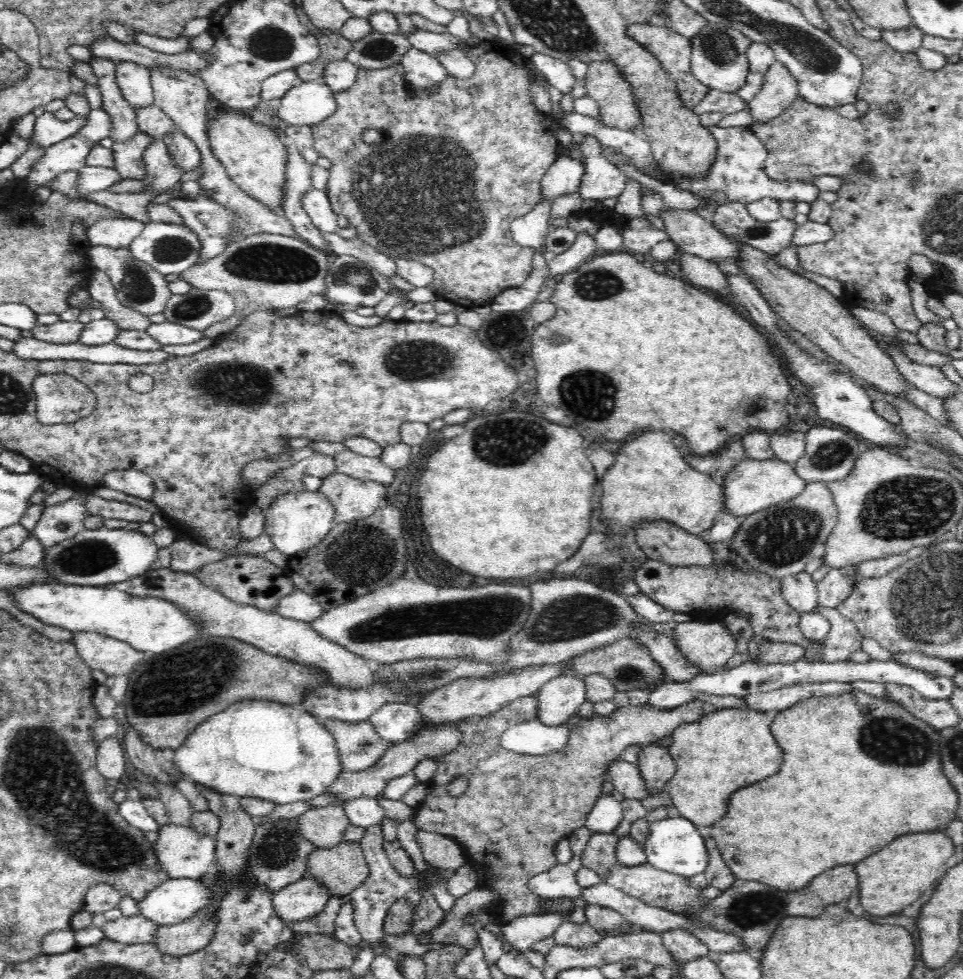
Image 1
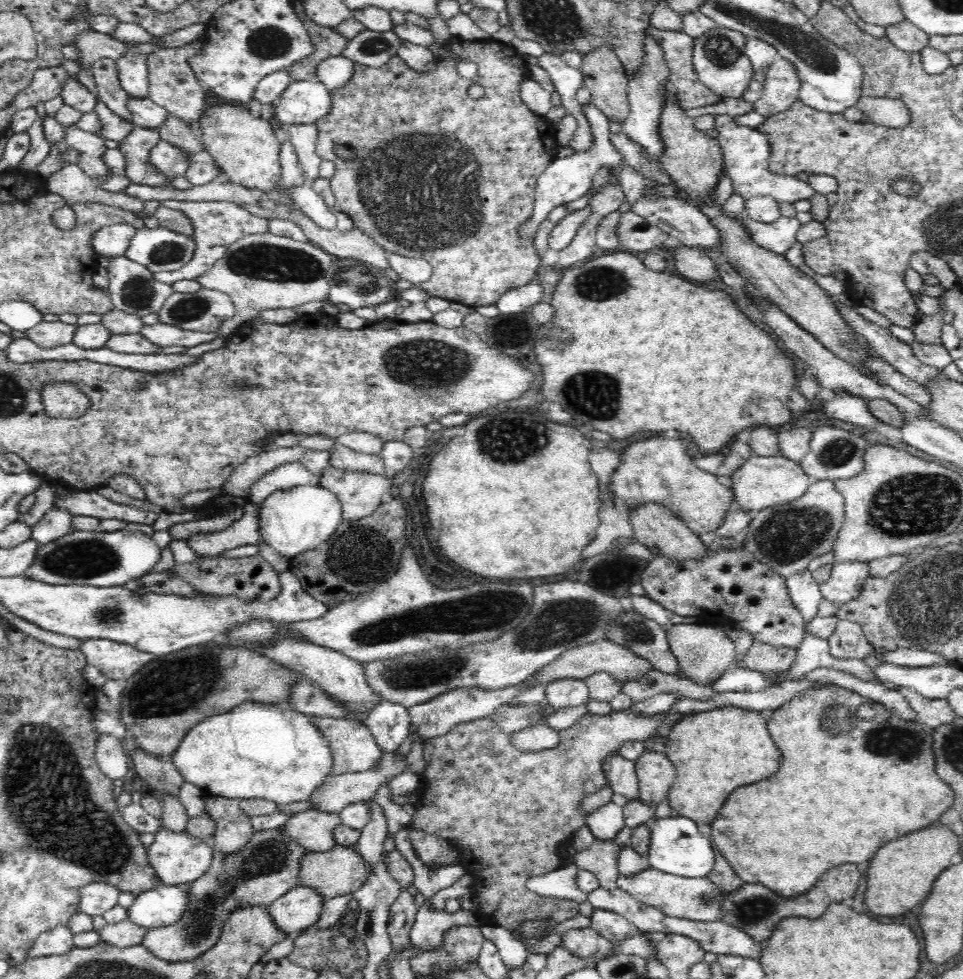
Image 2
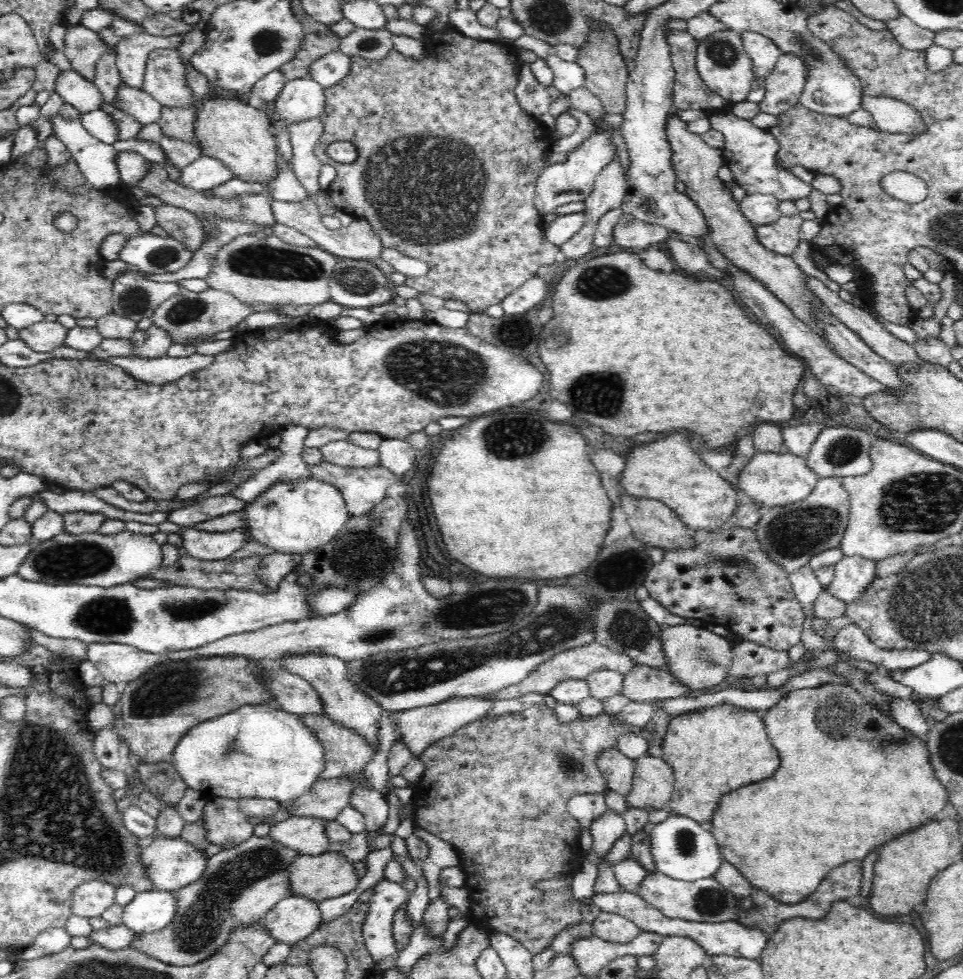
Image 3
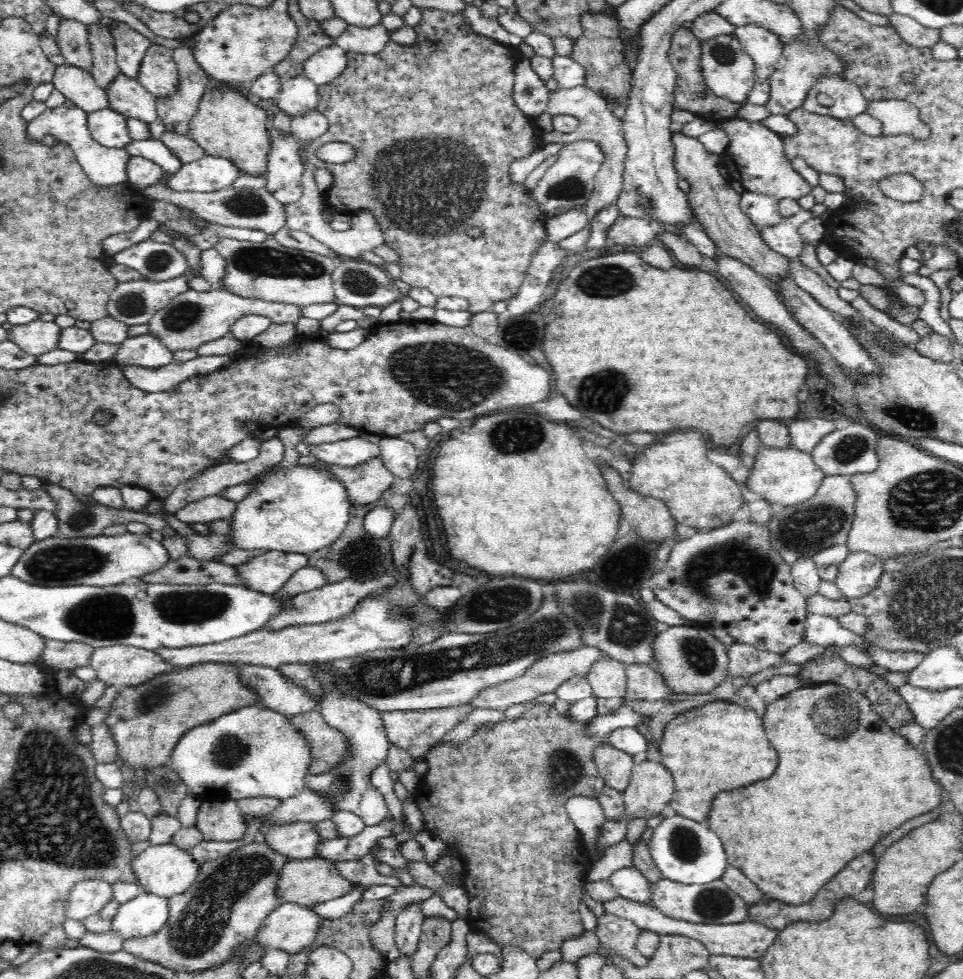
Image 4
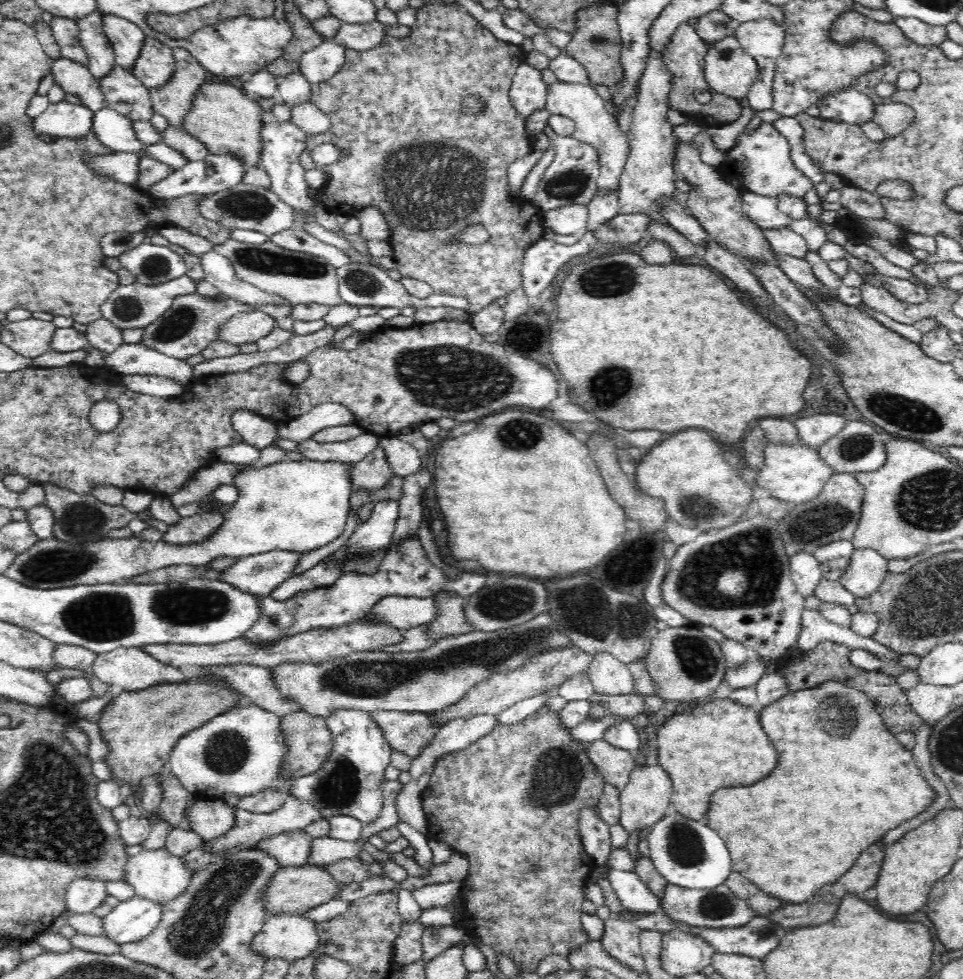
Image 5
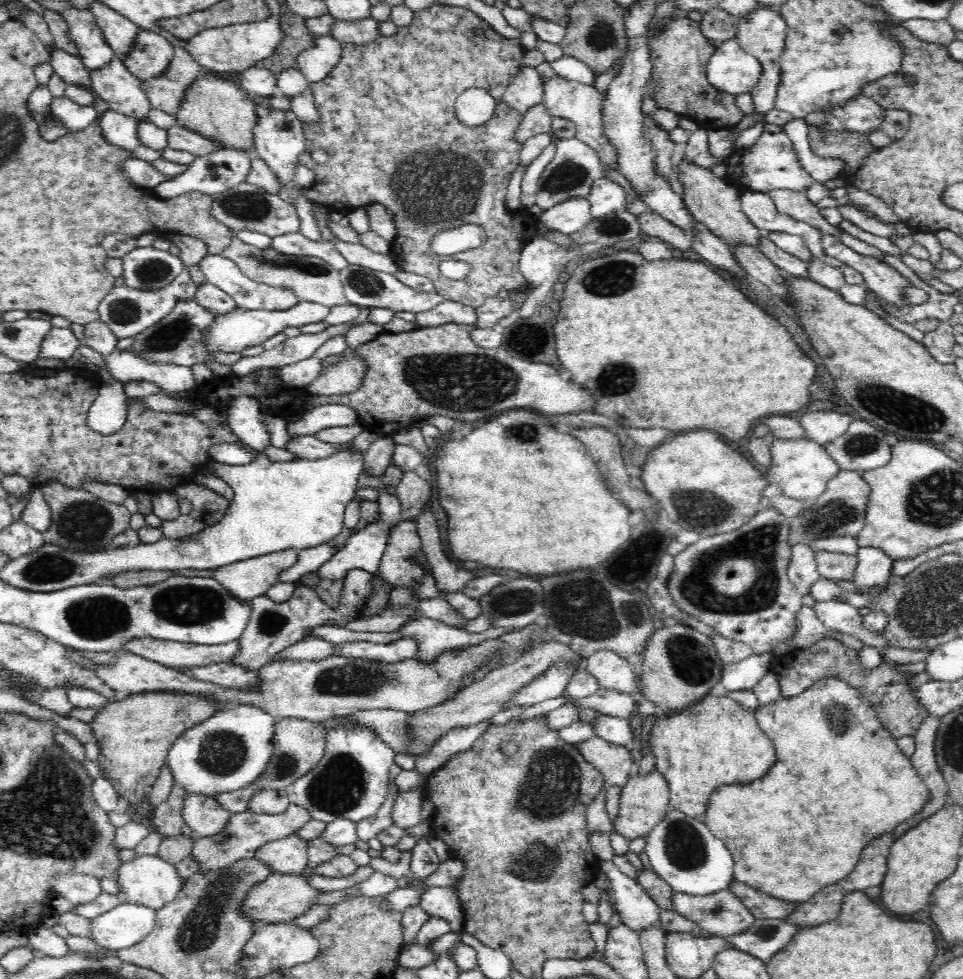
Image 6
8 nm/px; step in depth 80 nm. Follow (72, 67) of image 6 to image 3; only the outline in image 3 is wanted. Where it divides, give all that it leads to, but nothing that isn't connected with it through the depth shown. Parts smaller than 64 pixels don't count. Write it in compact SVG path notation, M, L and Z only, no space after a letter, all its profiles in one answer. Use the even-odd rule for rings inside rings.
M62 70L56 84L53 86L55 92L58 92L66 104L72 104L81 113L92 112L100 109L100 105L105 102L101 92L96 88L96 85L89 80L86 80L81 74L74 70Z

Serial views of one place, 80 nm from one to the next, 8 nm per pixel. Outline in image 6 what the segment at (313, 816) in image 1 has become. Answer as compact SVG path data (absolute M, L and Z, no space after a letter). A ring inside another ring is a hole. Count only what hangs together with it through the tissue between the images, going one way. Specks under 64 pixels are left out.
M292 834L282 840L268 842L256 850L256 858L271 866L273 872L301 874L308 866L308 842Z

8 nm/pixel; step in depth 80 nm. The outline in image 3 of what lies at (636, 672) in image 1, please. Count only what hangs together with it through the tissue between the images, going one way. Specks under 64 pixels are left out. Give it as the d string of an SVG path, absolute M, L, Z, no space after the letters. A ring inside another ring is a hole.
M598 641L591 642L590 644L562 651L561 653L555 654L550 660L543 662L534 672L530 672L522 682L508 686L504 690L498 690L498 692L492 692L486 697L496 702L499 700L510 700L517 696L526 694L527 692L536 692L540 694L549 694L549 692L559 682L568 679L582 679L584 680L592 672L596 670L602 670L602 668L609 668L610 670L620 671L622 674L630 674L634 670L634 666L638 664L632 662L632 659L626 655L626 653L614 651L614 649L608 648L608 646L598 643Z

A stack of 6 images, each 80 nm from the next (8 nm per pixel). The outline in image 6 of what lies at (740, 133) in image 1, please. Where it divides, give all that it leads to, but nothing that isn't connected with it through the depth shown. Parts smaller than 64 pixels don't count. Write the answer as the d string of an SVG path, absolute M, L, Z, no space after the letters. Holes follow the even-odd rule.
M766 123L764 132L748 148L736 149L725 160L727 177L735 187L766 194L770 190L791 190L806 193L815 180L799 163L798 155L793 149L792 141L783 127Z

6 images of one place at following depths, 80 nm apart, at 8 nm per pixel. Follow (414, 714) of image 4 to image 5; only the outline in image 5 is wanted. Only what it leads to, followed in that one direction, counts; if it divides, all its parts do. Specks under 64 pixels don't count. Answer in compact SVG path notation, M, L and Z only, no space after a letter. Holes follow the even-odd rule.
M374 710L370 713L382 729L390 747L413 759L434 740L440 729L434 723L432 713L395 710Z

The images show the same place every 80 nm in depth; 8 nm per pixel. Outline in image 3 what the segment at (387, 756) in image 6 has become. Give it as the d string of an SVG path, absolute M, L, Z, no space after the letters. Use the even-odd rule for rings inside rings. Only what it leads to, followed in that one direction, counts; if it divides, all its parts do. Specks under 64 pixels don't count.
M302 653L283 656L277 660L275 665L288 670L292 674L300 675L310 682L318 691L322 703L324 703L326 716L344 725L344 727L354 730L354 733L362 735L370 743L370 747L374 749L375 754L378 742L377 728L382 707L352 681L352 675L350 675L348 670L348 661L332 655ZM364 768L362 770L356 770L356 772L352 772L352 774L344 774L342 777L348 775L350 779L354 779L354 792L352 792L352 798L350 798L350 806L354 806L365 819L365 830L368 831L368 847L372 848L372 844L374 844L374 840L381 835L381 830L384 829L386 825L386 821L388 820L389 815L389 807L386 802L386 798L380 791L367 786L365 782L363 782L364 778Z

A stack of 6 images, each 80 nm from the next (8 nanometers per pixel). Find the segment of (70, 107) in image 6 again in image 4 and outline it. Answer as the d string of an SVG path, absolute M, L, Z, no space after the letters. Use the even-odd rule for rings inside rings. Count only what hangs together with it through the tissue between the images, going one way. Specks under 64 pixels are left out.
M61 105L53 109L47 108L38 118L28 123L27 138L31 142L40 142L44 136L52 135L57 141L69 144L83 171L100 187L126 183L126 165L131 156L125 149L106 147L96 141L89 130L88 114L77 106L68 108Z

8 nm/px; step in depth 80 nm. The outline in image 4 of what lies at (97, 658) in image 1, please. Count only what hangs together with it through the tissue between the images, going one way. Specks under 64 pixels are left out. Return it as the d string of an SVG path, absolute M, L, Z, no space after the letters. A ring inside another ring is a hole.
M123 644L95 649L90 664L98 679L117 688L139 685L173 669L156 651Z

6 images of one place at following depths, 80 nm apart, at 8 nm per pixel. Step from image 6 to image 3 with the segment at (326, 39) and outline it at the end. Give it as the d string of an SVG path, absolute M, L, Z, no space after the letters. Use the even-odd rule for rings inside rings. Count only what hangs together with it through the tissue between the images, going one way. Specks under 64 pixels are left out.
M328 52L310 64L309 76L324 88L340 84L350 72L350 57L343 52Z

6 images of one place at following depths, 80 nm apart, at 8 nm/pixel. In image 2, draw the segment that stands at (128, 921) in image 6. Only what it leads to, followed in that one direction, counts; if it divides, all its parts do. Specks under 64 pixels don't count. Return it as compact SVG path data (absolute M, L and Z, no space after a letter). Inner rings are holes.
M185 883L180 886L169 886L168 884L160 884L157 889L153 889L142 894L139 894L132 906L128 908L128 917L136 923L144 927L146 930L160 929L165 926L170 926L178 922L182 918L182 914L188 908L188 900L190 900L189 892L190 884Z

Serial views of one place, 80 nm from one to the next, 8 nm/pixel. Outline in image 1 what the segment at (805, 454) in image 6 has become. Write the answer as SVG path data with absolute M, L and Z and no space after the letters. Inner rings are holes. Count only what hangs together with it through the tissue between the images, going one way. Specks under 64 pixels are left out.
M747 458L739 463L730 470L722 485L725 494L724 511L734 516L747 517L779 502L789 501L797 497L808 484L796 474L793 465L777 458L766 460Z

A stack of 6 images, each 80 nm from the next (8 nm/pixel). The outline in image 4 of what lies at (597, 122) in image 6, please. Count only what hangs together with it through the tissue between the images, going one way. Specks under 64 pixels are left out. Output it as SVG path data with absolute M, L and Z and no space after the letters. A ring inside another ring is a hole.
M585 84L582 86L574 86L574 88L559 88L551 92L550 100L547 104L546 112L553 117L556 115L572 115L580 122L580 127L570 134L554 133L551 140L558 143L570 143L579 140L594 140L600 144L602 151L604 151L604 160L602 166L595 178L594 188L590 195L589 201L584 205L589 221L582 229L560 240L558 243L560 248L569 250L571 253L583 252L584 244L588 242L590 234L592 234L592 218L606 206L617 202L623 186L623 174L625 170L625 158L627 155L627 142L624 138L624 128L622 120L618 119L606 99L601 93L590 90Z

